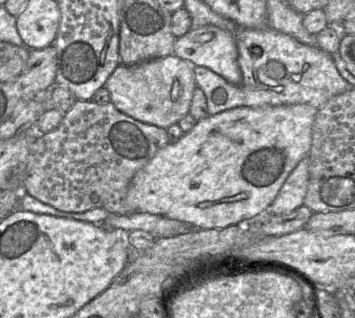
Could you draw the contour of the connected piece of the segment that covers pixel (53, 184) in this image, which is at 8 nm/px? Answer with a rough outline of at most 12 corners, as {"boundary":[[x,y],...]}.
{"boundary":[[77,100],[35,134],[22,192],[129,215],[166,129]]}

